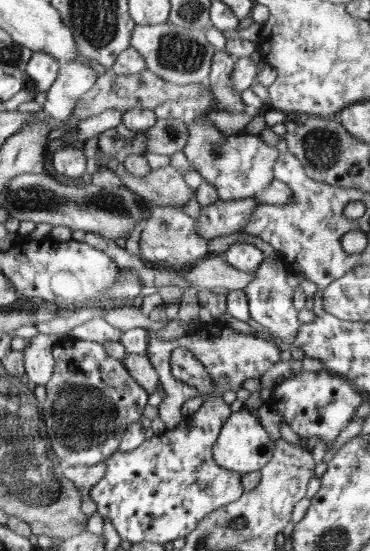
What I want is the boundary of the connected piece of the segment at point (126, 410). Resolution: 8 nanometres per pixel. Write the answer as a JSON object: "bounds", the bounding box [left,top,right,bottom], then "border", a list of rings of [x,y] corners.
{"bounds":[40,337,148,467],"border":[[[73,337],[61,338],[53,345],[54,370],[50,380],[44,384],[46,399],[40,404],[44,424],[48,428],[48,440],[54,454],[63,467],[90,467],[102,462],[118,451],[122,434],[128,424],[142,419],[144,406],[148,402],[147,390],[140,386],[122,361],[114,359],[104,351],[104,347],[94,341]]]}

